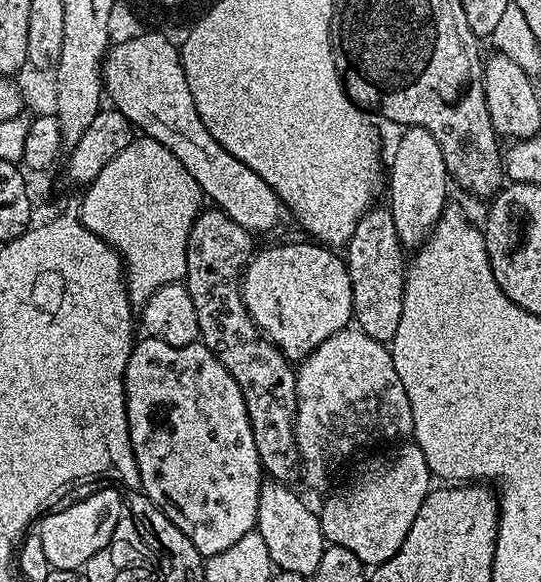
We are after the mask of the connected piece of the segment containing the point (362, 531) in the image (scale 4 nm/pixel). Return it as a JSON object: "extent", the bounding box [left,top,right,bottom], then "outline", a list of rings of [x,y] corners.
{"extent":[317,441,433,565],"outline":[[[403,441],[398,445],[392,446],[388,455],[375,455],[355,476],[351,479],[351,484],[348,487],[343,487],[340,491],[335,491],[323,503],[323,508],[318,508],[317,514],[319,517],[319,524],[321,525],[321,533],[324,540],[333,546],[344,546],[349,549],[354,556],[359,557],[360,561],[365,565],[378,565],[389,561],[396,553],[397,549],[401,549],[401,545],[405,541],[405,537],[409,533],[409,529],[413,529],[413,521],[417,521],[417,512],[420,511],[421,505],[425,501],[425,497],[433,490],[433,476],[429,465],[425,461],[425,453],[421,453],[421,449],[413,441]]]}

